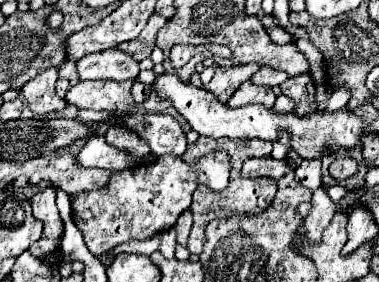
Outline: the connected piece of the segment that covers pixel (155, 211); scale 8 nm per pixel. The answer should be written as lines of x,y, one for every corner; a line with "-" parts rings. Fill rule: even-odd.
227,151
207,153
197,161
197,165
189,165
181,157
165,155
153,163
115,171
105,189
71,195
71,217
77,221
77,229
83,233
87,249
99,257
119,243
149,239
171,229
177,217
189,209
191,195
197,189
195,185
207,185
213,191
221,191
229,183
229,171
231,157

